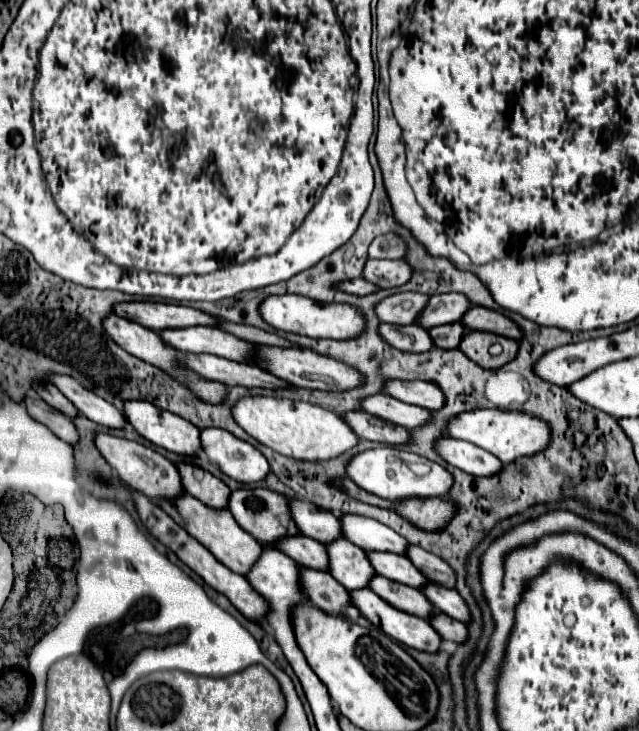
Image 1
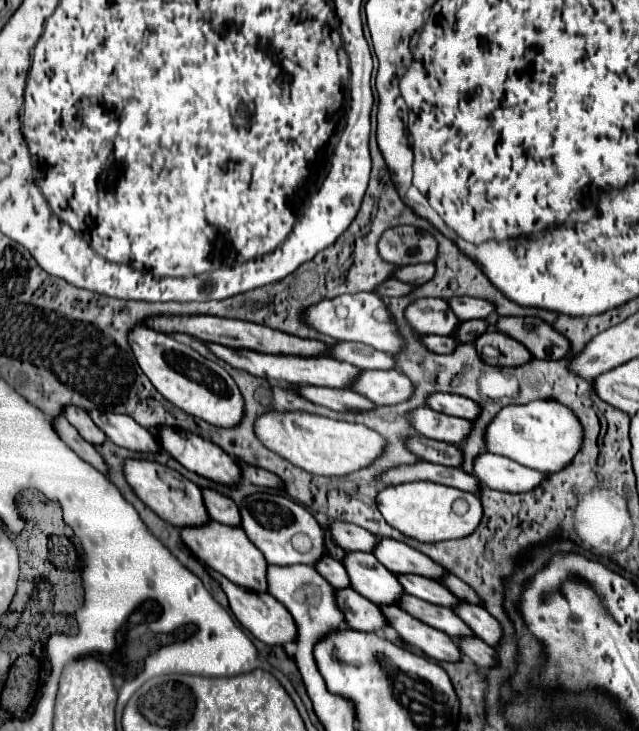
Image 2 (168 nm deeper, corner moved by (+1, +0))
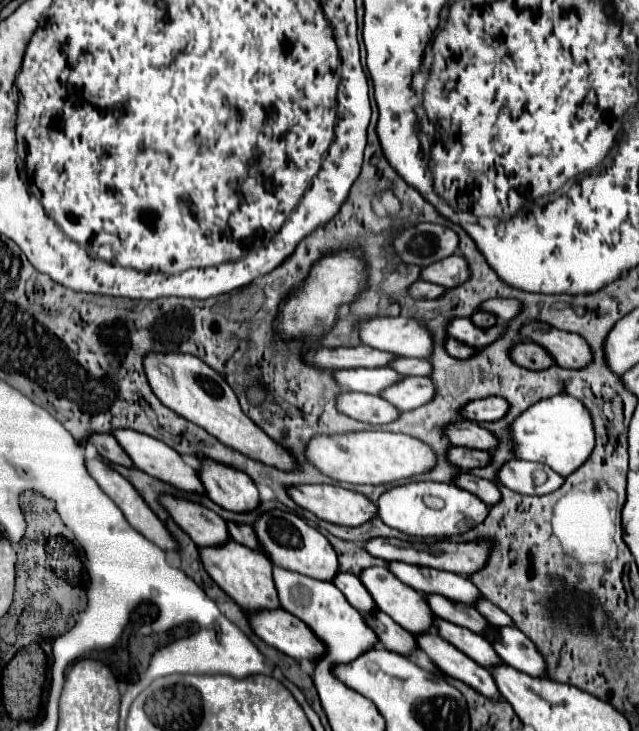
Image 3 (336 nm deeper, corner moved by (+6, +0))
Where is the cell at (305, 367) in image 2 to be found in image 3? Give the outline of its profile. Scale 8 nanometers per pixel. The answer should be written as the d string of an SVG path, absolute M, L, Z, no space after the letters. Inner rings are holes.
M390 367L382 369L342 369L334 373L336 381L350 391L362 391L380 395L386 387L400 383L404 377L400 373L394 373Z

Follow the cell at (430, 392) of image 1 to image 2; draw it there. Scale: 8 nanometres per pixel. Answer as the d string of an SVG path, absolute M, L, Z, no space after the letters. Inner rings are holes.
M431 393L427 397L427 407L463 419L475 419L479 415L479 405L475 401L461 395L449 395L449 393Z

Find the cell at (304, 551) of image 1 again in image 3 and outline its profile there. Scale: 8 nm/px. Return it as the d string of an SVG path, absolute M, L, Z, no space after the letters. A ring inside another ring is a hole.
M338 573L334 577L334 585L344 593L344 597L348 599L348 603L358 609L360 613L368 615L378 611L378 607L374 605L374 599L370 599L370 593L366 593L366 587L362 585L362 581L352 575L352 573Z

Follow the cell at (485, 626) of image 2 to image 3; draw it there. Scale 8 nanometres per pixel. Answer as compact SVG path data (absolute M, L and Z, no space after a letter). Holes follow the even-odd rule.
M500 627L498 635L496 631L490 633L488 641L494 645L496 653L506 661L506 665L534 677L546 673L546 663L542 653L538 653L536 645L520 629Z

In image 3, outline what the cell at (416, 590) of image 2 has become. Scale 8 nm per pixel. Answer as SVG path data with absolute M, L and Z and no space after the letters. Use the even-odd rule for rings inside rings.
M432 595L432 597L426 597L430 609L434 611L436 617L440 619L446 619L454 625L460 625L460 627L466 627L482 637L486 637L486 633L490 633L492 625L470 605L462 605L462 603L456 603L456 601L450 601L446 597L440 597L440 595Z

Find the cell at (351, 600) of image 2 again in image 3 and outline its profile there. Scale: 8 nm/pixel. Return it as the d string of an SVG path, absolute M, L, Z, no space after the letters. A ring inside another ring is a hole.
M372 613L364 617L366 623L376 631L380 643L398 655L412 655L418 649L416 637L402 629L398 623L394 623L386 613Z

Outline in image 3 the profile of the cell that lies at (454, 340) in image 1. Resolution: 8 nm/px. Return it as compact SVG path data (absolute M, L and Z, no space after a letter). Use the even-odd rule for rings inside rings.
M476 311L472 315L472 321L474 321L476 327L482 327L482 329L488 329L488 327L492 327L492 325L498 323L498 319L492 313L486 313L486 311Z

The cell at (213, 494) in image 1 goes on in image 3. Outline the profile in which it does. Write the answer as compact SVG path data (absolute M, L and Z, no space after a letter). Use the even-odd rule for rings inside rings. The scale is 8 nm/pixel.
M228 523L228 531L230 531L230 537L232 537L234 541L238 541L240 545L244 545L244 547L248 547L248 549L254 549L254 551L260 551L260 553L264 553L264 549L262 549L262 545L258 543L258 537L256 537L256 533L254 533L254 529L252 529L252 527L248 527L248 525Z

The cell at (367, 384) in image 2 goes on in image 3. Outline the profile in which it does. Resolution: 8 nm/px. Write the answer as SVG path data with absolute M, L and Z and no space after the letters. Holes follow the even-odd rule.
M406 377L398 385L388 387L380 395L388 399L392 405L396 405L400 411L410 411L418 409L434 399L434 383L430 377Z

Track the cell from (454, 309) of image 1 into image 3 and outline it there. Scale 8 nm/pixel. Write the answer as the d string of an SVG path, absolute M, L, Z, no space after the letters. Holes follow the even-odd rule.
M490 299L480 309L494 313L498 321L510 321L522 311L522 303L518 299Z

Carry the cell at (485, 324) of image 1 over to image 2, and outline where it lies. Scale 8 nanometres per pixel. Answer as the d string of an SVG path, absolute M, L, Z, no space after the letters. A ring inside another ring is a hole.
M499 317L497 331L523 343L537 359L563 359L569 351L569 341L551 325L525 317Z

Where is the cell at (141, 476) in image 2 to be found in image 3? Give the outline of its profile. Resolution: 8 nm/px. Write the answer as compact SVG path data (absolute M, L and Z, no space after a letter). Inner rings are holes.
M170 495L160 497L172 519L192 537L192 541L200 547L218 547L230 541L230 533L226 521L218 517L214 511L184 499L176 499Z

